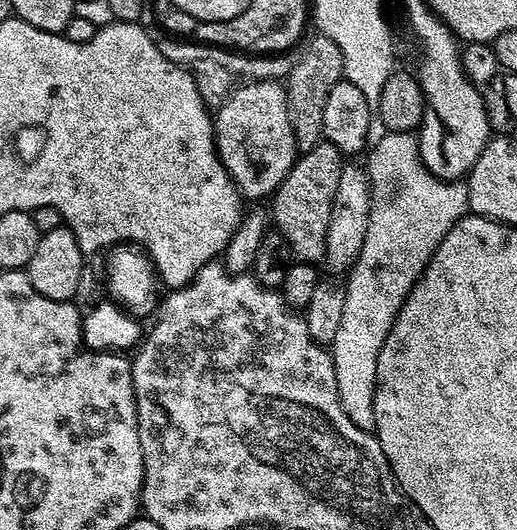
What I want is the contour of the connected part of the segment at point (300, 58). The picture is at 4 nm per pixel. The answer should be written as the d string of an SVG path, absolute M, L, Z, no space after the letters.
M317 33L315 37L303 43L304 51L295 55L286 77L290 124L294 128L296 149L300 152L314 148L324 138L322 115L326 100L330 97L330 88L334 88L334 84L341 82L344 77L342 52L338 52L338 44L322 33Z

